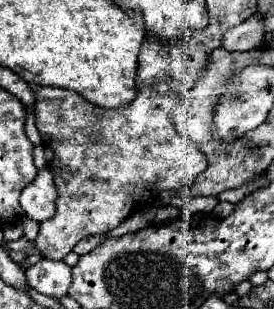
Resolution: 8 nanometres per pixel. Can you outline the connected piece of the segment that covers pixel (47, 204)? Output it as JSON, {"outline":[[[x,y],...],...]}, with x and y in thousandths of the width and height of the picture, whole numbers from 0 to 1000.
{"outline":[[[179,540],[142,553],[128,586],[99,599],[77,625],[77,670],[91,696],[135,722],[157,722],[201,696],[208,612],[193,592],[193,560]]]}

